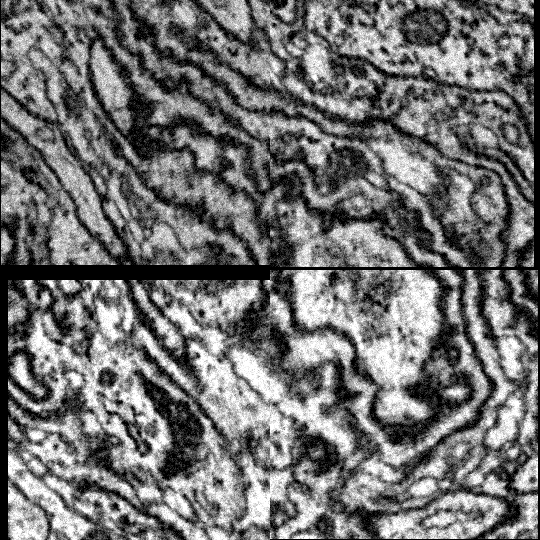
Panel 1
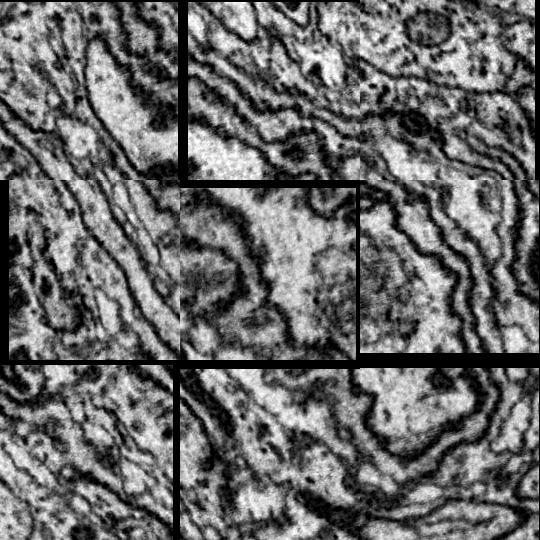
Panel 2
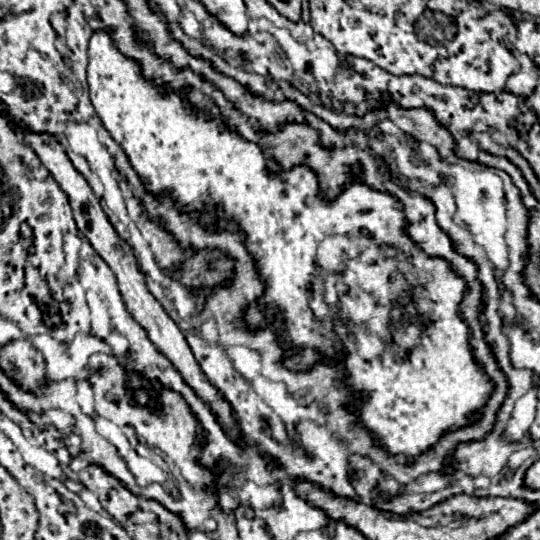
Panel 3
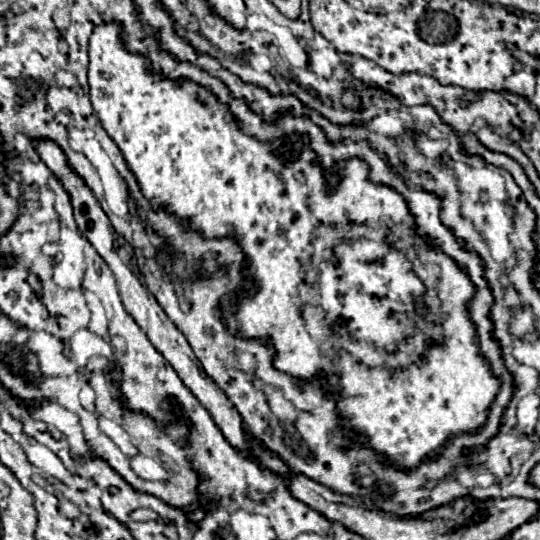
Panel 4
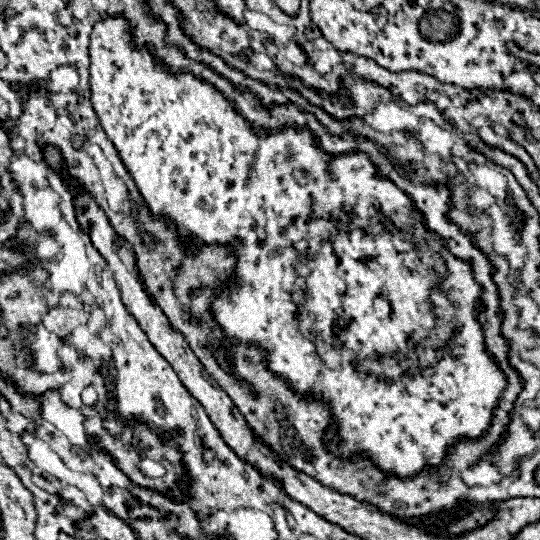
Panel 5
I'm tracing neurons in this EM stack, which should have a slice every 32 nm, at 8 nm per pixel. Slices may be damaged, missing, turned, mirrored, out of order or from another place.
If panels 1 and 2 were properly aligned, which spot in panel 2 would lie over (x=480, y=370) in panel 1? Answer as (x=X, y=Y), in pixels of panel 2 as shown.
(x=481, y=378)

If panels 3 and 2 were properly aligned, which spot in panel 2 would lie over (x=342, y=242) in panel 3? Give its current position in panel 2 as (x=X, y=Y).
(x=338, y=249)

